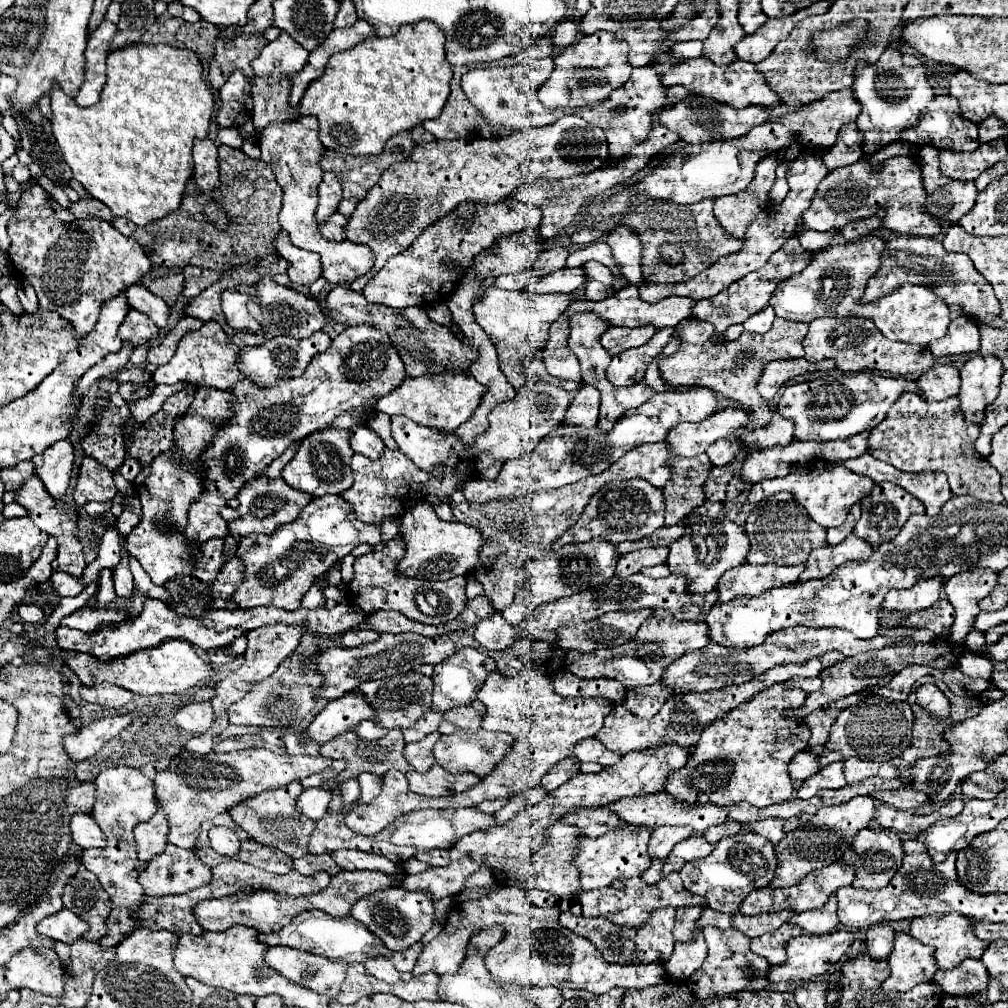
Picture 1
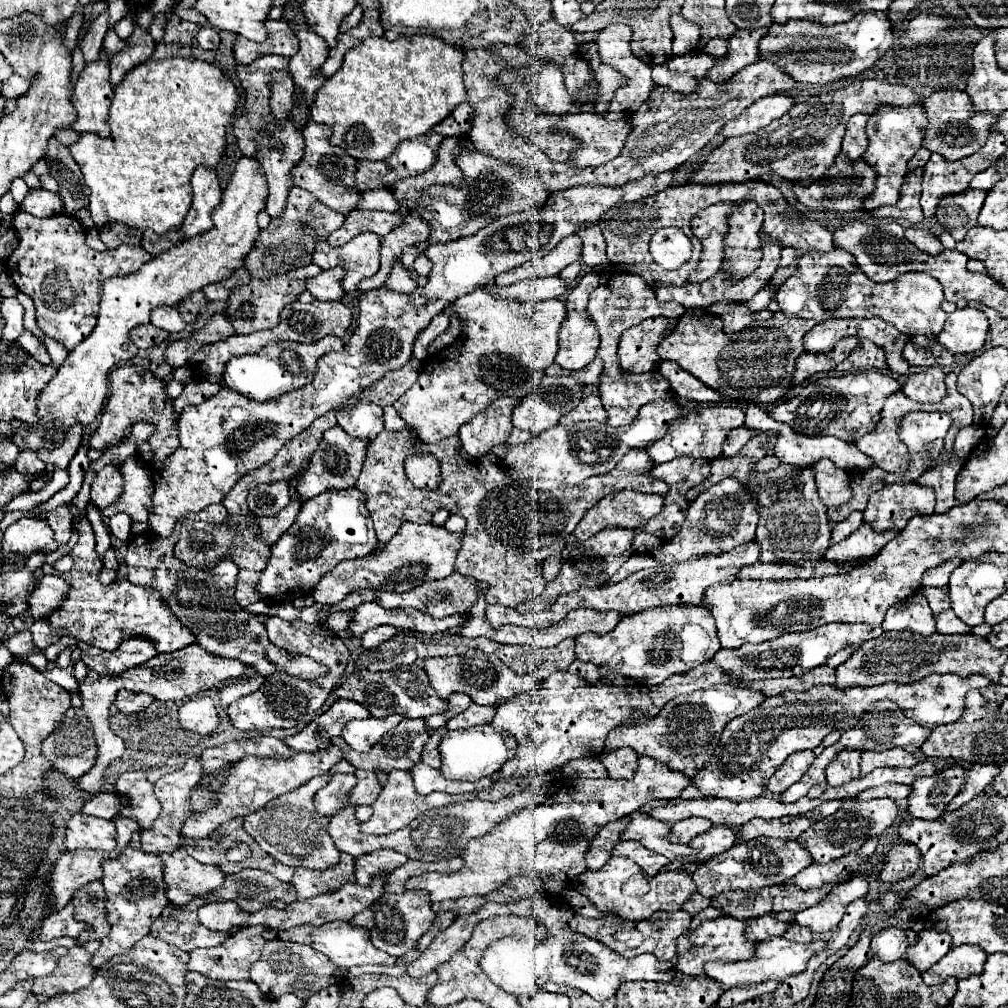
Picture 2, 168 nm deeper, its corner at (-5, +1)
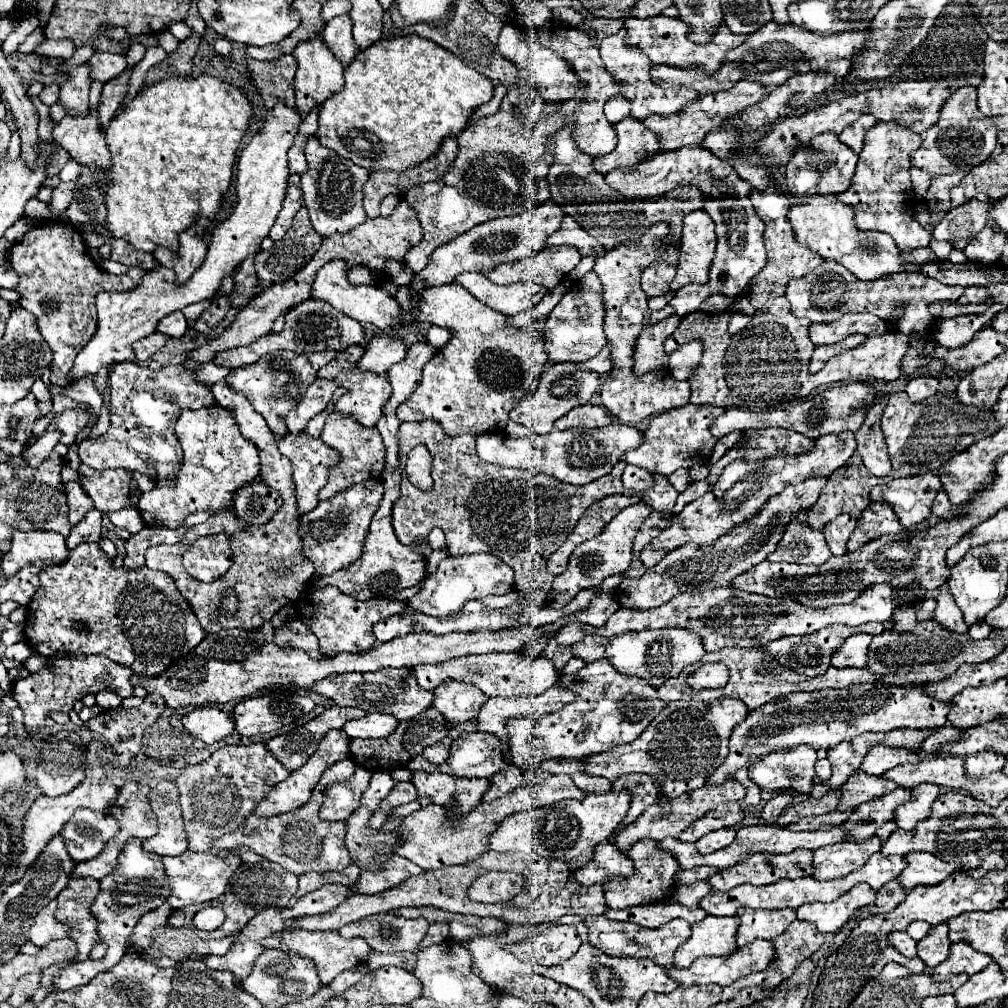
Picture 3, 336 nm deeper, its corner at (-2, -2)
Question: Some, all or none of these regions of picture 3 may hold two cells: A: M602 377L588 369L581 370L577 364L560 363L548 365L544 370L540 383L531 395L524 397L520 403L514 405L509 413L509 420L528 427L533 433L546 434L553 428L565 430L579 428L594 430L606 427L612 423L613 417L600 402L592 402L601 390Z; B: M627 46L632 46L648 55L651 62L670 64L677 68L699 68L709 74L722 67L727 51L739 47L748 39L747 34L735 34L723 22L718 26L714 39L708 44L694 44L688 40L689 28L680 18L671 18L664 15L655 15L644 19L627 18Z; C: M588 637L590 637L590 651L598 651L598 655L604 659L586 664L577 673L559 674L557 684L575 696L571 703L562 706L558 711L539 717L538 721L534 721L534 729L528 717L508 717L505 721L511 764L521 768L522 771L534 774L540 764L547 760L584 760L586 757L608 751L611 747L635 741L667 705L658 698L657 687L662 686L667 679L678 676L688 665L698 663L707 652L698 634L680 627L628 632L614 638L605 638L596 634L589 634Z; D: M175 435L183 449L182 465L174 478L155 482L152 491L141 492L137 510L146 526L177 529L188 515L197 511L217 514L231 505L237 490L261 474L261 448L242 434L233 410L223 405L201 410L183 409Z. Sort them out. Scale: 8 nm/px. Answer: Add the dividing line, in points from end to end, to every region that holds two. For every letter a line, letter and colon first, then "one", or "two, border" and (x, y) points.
A: two, border (591, 402), (588, 401), (575, 406), (566, 412), (554, 423), (555, 427)
B: one
C: two, border (604, 659), (620, 672), (641, 677), (656, 687)
D: one

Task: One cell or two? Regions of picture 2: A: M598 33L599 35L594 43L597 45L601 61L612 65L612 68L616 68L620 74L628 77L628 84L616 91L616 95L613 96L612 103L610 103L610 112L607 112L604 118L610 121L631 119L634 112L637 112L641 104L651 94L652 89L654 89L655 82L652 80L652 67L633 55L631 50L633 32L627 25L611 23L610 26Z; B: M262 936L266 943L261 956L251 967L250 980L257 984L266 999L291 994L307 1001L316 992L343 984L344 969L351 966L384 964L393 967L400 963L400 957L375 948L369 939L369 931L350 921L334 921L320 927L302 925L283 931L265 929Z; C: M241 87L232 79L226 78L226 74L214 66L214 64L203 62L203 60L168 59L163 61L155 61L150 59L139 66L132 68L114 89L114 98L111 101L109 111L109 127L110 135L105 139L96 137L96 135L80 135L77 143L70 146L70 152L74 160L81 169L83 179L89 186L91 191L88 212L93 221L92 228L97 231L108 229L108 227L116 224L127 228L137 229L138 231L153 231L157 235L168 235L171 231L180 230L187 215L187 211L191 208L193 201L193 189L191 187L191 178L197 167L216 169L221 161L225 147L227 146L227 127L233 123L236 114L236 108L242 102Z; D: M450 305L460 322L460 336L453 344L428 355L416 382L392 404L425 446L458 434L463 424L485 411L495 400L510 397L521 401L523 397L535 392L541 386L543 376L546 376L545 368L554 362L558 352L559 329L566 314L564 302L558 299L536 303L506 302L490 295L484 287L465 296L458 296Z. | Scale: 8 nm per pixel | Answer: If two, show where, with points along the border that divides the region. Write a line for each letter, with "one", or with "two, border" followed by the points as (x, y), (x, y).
A: one
B: two, border (266, 941), (276, 938), (305, 943), (321, 951), (339, 968), (343, 969)
C: one
D: one

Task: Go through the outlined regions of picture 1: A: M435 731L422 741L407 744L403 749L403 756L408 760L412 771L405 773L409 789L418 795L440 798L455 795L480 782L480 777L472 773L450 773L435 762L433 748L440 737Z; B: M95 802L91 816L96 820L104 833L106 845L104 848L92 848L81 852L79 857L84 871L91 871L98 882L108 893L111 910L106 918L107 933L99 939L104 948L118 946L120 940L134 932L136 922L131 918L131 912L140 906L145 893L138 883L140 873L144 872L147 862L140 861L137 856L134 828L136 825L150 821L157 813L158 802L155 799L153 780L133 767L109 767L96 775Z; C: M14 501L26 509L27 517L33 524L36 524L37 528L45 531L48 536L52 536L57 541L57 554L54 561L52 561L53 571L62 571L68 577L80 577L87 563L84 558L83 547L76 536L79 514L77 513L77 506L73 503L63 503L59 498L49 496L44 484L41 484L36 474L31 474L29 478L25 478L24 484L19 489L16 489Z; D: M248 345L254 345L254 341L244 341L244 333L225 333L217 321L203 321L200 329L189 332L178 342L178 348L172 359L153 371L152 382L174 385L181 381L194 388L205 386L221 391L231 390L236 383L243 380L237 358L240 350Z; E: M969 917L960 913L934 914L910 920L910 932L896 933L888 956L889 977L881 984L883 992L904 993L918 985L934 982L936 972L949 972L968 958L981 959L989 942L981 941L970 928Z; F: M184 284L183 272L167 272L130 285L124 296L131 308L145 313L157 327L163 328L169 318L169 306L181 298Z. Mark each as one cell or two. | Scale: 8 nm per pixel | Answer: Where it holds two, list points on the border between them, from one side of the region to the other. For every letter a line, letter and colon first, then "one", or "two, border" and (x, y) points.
A: two, border (435, 762), (424, 772), (413, 770)
B: one
C: one
D: one
E: two, border (909, 934), (932, 948), (932, 960), (939, 970)
F: two, border (139, 283), (159, 296), (168, 306)

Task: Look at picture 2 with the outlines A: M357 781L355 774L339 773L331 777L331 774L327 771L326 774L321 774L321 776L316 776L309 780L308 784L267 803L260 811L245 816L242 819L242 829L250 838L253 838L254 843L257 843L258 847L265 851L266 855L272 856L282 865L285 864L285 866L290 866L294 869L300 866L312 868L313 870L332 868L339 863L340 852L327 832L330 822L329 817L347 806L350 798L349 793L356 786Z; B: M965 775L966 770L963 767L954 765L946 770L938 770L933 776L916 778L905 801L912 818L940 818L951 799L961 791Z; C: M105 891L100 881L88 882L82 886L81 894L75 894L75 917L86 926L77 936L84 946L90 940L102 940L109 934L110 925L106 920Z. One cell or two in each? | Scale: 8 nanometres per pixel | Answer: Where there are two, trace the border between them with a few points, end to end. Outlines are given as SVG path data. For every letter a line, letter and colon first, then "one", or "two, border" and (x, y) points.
A: two, border (331, 777), (312, 800), (314, 807), (328, 817)
B: one
C: one

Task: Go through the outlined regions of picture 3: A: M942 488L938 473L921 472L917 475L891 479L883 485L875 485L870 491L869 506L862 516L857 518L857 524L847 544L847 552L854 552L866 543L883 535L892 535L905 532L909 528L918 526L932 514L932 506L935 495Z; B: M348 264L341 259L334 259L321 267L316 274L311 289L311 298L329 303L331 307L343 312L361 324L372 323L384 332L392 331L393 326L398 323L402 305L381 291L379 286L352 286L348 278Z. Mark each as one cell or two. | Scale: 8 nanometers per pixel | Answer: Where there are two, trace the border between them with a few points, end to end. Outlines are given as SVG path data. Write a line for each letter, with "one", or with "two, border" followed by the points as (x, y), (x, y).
A: two, border (871, 503), (876, 501), (885, 502), (892, 509), (898, 522), (905, 530)
B: one

